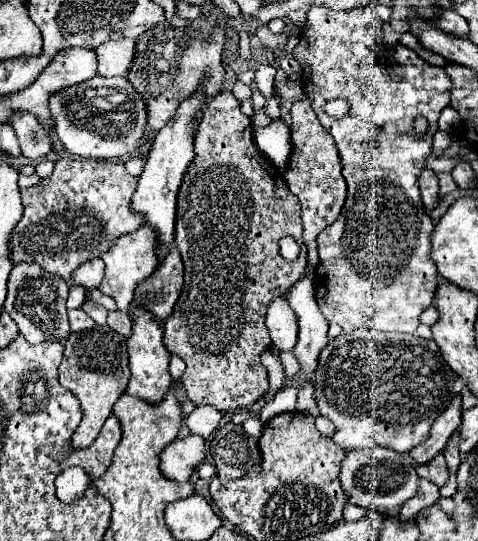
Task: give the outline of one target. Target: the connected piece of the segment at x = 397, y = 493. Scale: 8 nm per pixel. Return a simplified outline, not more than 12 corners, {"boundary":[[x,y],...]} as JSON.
{"boundary":[[352,450],[340,482],[352,504],[392,510],[416,494],[408,454]]}

